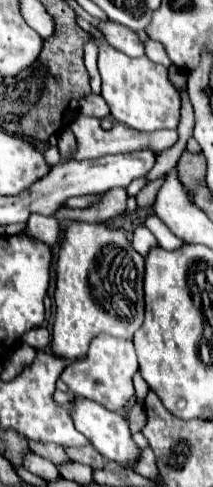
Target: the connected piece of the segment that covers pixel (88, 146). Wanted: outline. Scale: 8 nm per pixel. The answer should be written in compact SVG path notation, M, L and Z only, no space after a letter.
M80 115L72 125L70 129L74 131L76 139L78 139L78 149L74 153L74 159L94 159L94 157L102 157L102 155L110 155L110 153L132 153L132 151L138 151L138 149L152 149L156 153L172 147L176 141L178 141L178 131L176 129L166 129L166 131L152 131L152 133L144 133L144 131L136 131L136 129L130 129L126 125L120 125L116 123L110 131L102 129L100 125L100 119L96 117L86 117L86 115Z

